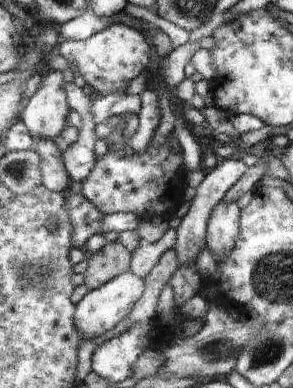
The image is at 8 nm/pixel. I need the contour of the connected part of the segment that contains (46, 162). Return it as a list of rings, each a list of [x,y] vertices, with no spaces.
[[[35,137],[34,140],[35,145],[37,145],[34,151],[37,151],[37,155],[41,159],[39,169],[41,169],[41,181],[44,190],[67,194],[71,181],[69,181],[69,175],[63,165],[62,152],[51,139]]]

